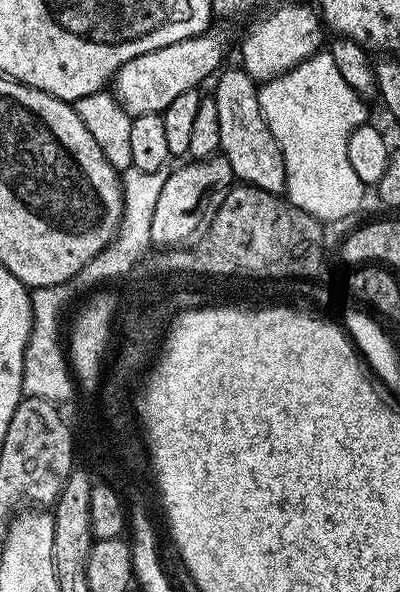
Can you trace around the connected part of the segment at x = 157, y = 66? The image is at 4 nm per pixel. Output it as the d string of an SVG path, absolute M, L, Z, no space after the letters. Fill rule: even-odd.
M207 31L195 37L180 39L180 43L148 51L136 59L128 59L128 63L119 67L112 82L112 92L118 104L126 108L131 118L145 113L162 114L172 99L184 95L184 91L189 89L198 89L201 81L209 82L223 68L222 60L226 57L226 37L214 32Z

